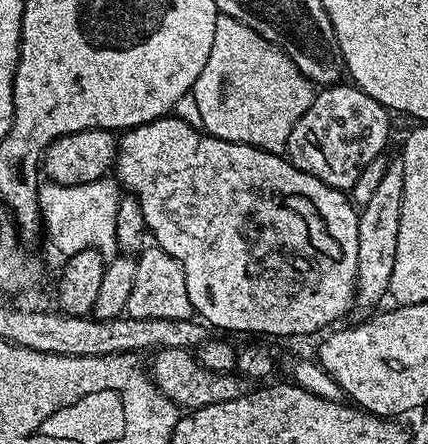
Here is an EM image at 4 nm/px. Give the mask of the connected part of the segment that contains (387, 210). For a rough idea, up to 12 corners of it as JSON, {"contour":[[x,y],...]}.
{"contour":[[401,160],[387,164],[358,214],[356,301],[373,310],[390,292]]}

